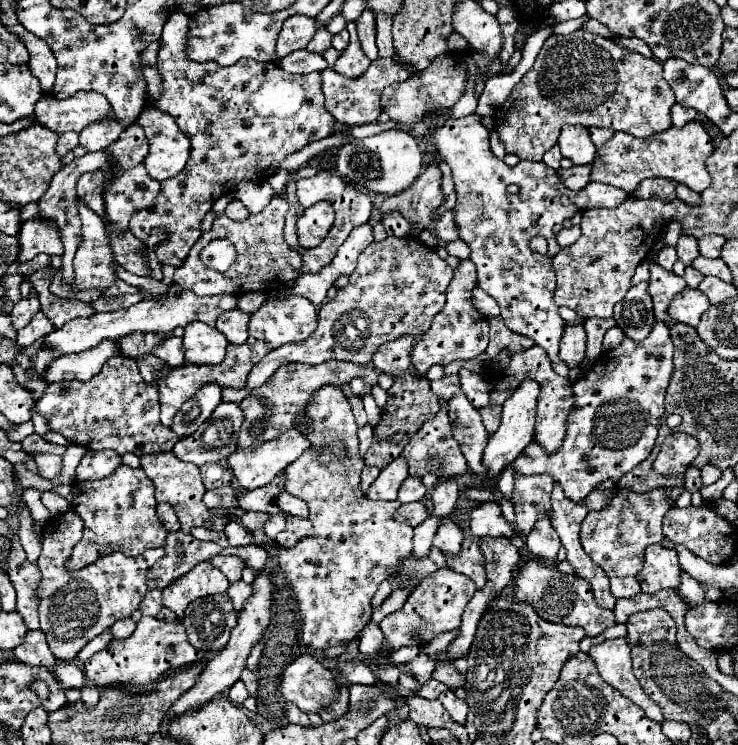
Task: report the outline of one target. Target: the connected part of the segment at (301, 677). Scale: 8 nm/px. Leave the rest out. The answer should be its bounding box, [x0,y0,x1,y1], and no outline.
[282,654,338,712]

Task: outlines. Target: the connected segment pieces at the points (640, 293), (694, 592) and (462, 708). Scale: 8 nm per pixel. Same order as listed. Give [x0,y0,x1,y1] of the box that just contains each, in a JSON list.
[[614,282,656,342],[678,576,706,606],[438,690,466,724]]

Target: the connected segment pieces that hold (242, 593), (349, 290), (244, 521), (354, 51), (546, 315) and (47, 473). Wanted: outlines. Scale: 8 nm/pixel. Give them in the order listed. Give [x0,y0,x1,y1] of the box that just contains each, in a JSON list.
[[228,580,252,614],[222,236,454,404],[240,512,270,544],[334,22,370,78],[428,112,627,377],[36,454,62,480]]

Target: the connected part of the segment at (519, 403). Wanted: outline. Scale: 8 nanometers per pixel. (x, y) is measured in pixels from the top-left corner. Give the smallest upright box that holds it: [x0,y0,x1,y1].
[482,380,540,478]

